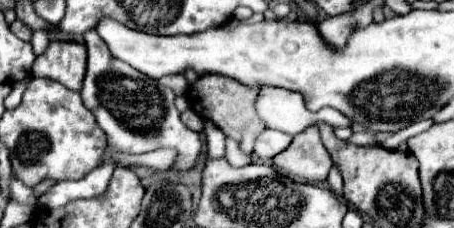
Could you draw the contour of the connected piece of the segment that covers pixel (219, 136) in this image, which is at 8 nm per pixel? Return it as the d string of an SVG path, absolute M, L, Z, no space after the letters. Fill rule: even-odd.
M205 122L205 136L207 136L207 152L209 158L223 158L225 156L225 136L215 128L215 124Z

